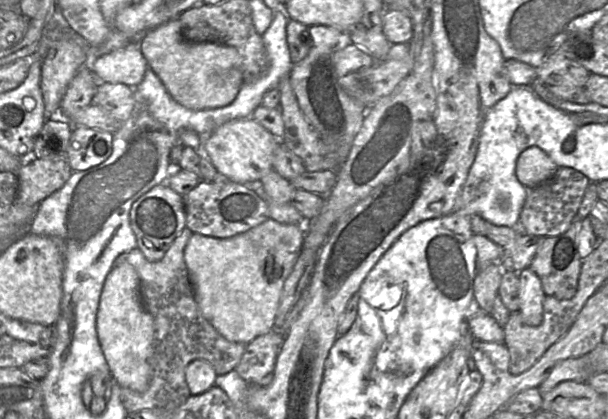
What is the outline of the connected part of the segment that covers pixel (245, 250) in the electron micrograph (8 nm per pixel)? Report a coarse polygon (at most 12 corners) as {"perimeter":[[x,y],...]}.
{"perimeter":[[305,226],[193,233],[202,316],[247,345],[275,328]]}

